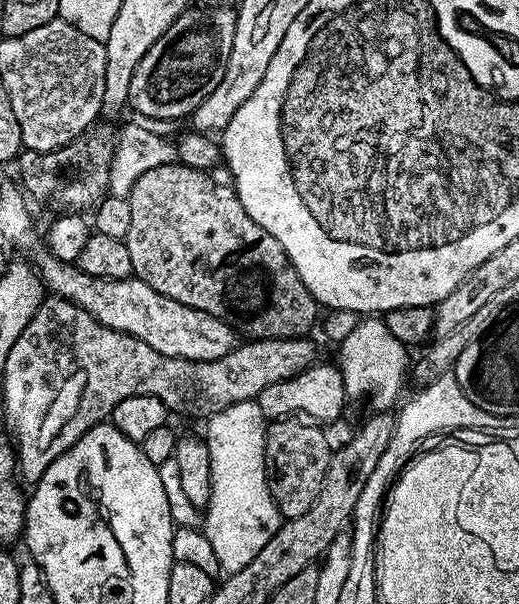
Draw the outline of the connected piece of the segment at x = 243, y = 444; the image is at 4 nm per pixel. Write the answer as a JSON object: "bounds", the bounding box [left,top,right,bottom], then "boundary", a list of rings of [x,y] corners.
{"bounds":[201,400,281,574],"boundary":[[[246,400],[245,402],[237,402],[225,410],[221,410],[216,416],[210,417],[210,419],[206,421],[206,424],[207,432],[205,431],[205,439],[209,446],[209,462],[213,466],[213,478],[211,479],[213,482],[213,490],[211,491],[211,497],[205,509],[205,515],[207,515],[207,517],[201,521],[201,527],[203,533],[209,538],[209,543],[213,546],[213,551],[217,554],[220,569],[222,569],[224,573],[230,574],[244,568],[244,566],[259,553],[261,546],[265,546],[265,542],[269,538],[273,538],[273,534],[279,529],[281,523],[279,508],[275,504],[275,499],[271,496],[271,483],[267,480],[267,430],[269,421],[267,417],[263,415],[263,411],[258,402],[255,400]]]}

